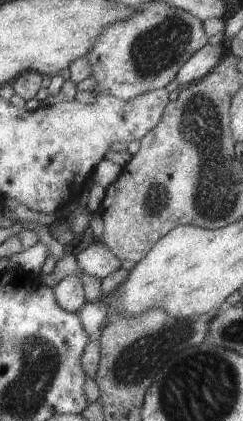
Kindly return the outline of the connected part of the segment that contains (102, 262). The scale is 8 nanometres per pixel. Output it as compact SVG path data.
M101 241L83 249L75 255L77 264L83 274L104 278L120 267L121 260Z

